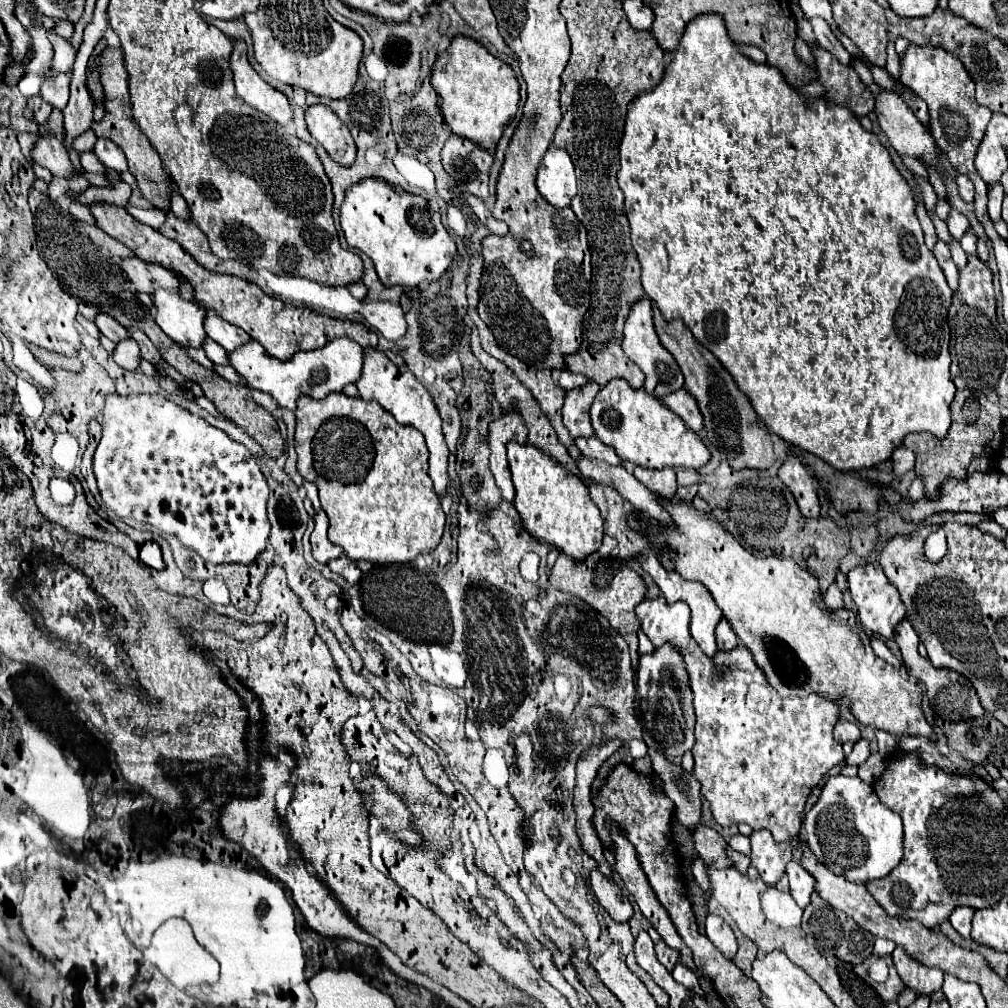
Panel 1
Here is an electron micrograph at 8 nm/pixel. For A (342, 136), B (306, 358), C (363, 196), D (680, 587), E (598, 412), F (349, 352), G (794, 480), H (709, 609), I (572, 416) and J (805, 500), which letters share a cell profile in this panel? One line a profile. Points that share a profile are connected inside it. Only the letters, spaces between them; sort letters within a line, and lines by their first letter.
A
B F
C
D H
E
G J
I

